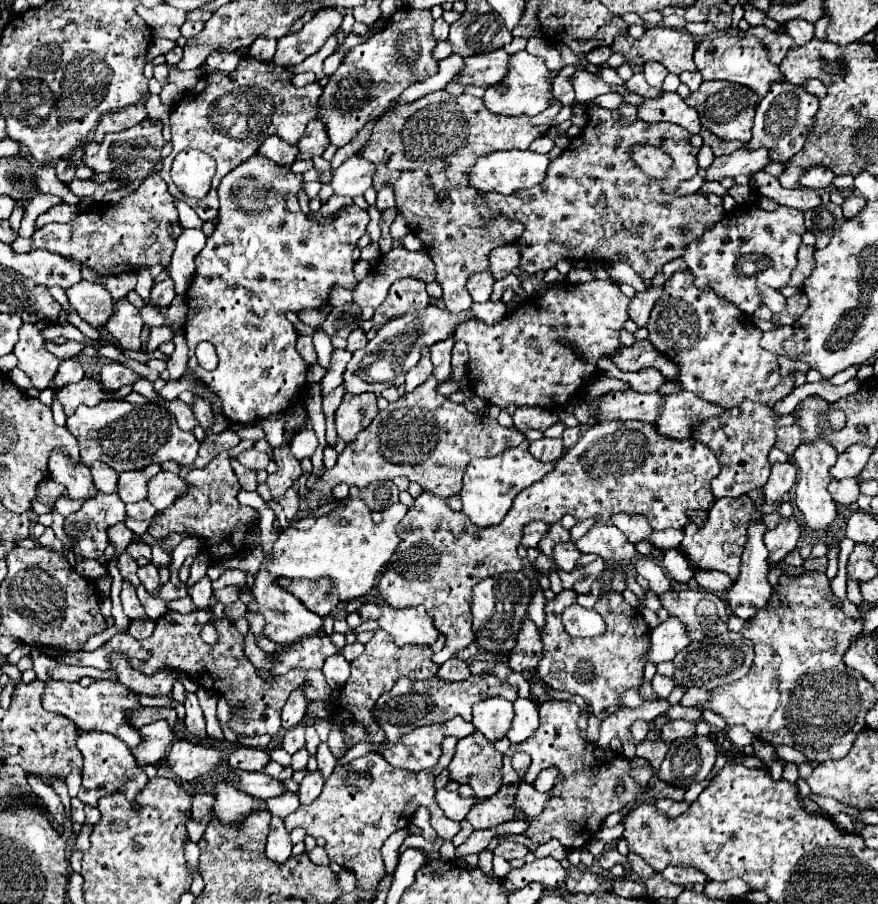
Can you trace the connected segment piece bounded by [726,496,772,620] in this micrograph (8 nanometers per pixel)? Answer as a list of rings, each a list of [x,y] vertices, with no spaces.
[[[760,496],[760,498],[754,502],[754,510],[752,510],[750,524],[748,524],[748,538],[746,538],[744,552],[742,552],[740,576],[738,576],[738,580],[734,582],[734,586],[726,592],[726,604],[728,604],[728,608],[732,610],[732,614],[736,614],[736,616],[742,618],[742,620],[752,618],[752,616],[764,606],[764,602],[768,602],[768,594],[772,594],[772,586],[770,586],[770,582],[768,582],[768,578],[766,578],[770,566],[768,566],[768,548],[764,546],[762,536],[766,534],[768,526],[762,522],[762,518],[764,518],[762,504],[764,504],[764,496]]]

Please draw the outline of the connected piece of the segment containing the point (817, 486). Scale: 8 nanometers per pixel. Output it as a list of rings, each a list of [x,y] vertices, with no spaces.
[[[816,440],[814,444],[798,446],[794,452],[794,460],[800,468],[800,480],[796,486],[796,504],[802,510],[806,524],[812,530],[828,530],[836,518],[836,502],[832,502],[832,498],[828,494],[828,484],[830,484],[828,470],[836,462],[836,452],[826,440]]]

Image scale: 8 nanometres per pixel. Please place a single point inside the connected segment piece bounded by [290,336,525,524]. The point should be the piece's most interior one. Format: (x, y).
(423, 436)

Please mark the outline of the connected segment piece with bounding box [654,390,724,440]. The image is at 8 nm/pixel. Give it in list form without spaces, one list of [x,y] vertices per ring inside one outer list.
[[[686,390],[678,392],[678,394],[666,394],[662,398],[664,398],[662,414],[654,422],[654,426],[662,436],[676,438],[676,440],[692,438],[692,434],[690,434],[692,420],[714,418],[716,414],[724,412],[724,408],[712,406],[710,402],[704,402],[704,400],[696,398],[694,394],[688,394]]]

